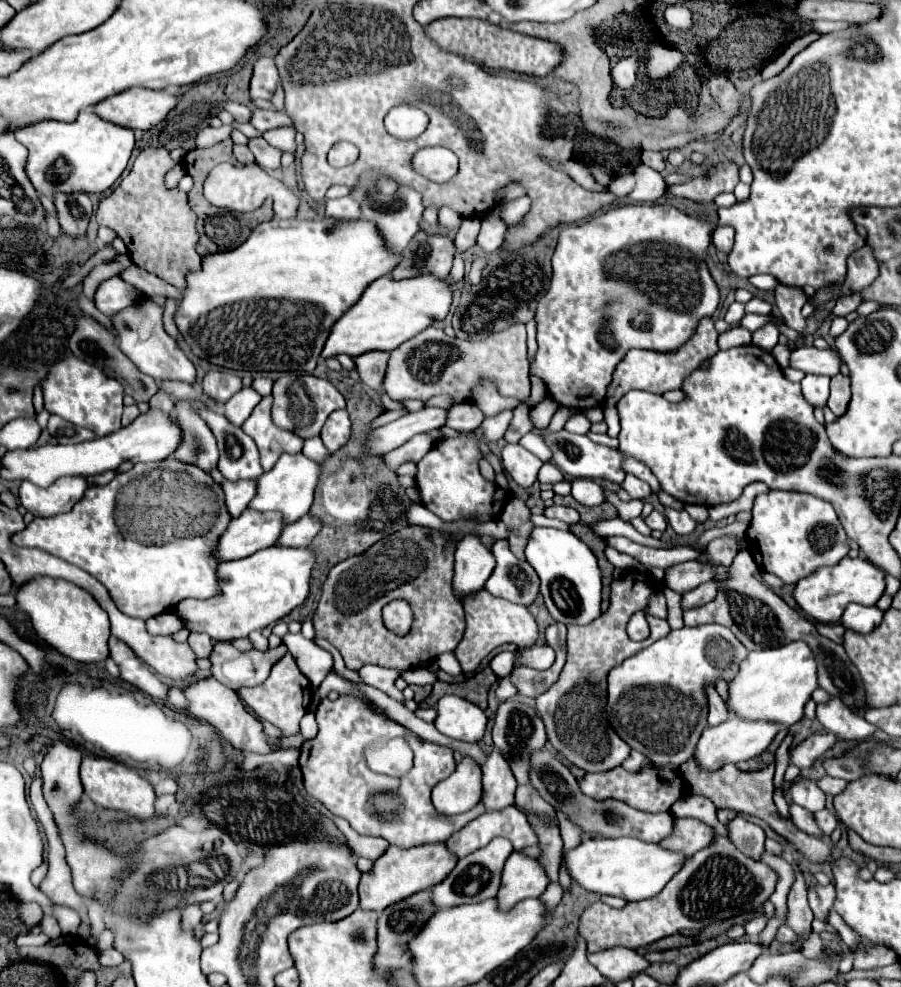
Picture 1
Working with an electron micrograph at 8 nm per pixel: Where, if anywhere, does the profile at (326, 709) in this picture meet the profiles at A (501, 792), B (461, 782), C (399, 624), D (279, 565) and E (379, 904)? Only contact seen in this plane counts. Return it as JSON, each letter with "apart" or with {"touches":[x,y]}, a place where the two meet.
{"A":{"touches":[483,805]},"B":{"touches":[436,808]},"C":"apart","D":"apart","E":{"touches":[415,845]}}

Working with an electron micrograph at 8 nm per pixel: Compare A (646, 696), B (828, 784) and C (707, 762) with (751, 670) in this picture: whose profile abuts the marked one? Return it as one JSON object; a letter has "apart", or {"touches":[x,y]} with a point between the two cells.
{"A":{"touches":[739,666]},"B":"apart","C":{"touches":[757,720]}}

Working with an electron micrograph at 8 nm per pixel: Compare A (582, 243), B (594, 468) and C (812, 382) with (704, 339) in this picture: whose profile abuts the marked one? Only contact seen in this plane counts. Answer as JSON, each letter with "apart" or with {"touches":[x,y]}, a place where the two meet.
{"A":{"touches":[651,350]},"B":"apart","C":"apart"}

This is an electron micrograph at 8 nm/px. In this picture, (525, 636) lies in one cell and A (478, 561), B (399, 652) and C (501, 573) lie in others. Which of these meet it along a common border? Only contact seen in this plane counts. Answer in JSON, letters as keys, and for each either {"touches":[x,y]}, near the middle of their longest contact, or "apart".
{"A":{"touches":[472,596]},"B":{"touches":[465,625]},"C":{"touches":[506,599]}}

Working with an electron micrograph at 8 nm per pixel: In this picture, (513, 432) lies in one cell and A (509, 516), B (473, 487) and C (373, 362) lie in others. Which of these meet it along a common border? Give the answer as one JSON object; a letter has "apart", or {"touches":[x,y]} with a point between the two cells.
{"A":"apart","B":"apart","C":"apart"}

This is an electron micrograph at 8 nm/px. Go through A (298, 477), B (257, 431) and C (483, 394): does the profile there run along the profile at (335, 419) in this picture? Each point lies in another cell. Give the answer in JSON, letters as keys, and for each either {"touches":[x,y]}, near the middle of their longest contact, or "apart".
{"A":"apart","B":"apart","C":"apart"}

